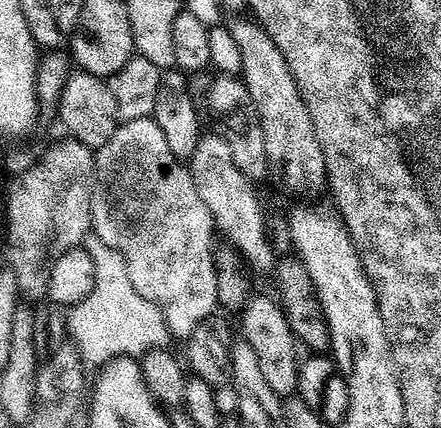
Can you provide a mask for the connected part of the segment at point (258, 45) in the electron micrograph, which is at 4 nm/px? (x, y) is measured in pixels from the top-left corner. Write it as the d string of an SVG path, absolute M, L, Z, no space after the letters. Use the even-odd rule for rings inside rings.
M234 16L232 20L229 19L228 25L232 32L233 39L236 44L240 44L240 60L242 61L242 72L240 75L241 81L246 83L248 88L248 96L252 96L252 104L256 104L256 116L260 116L260 128L264 132L264 152L266 153L266 165L268 167L269 177L275 178L284 189L290 194L318 194L324 190L326 186L326 165L324 164L324 152L320 148L320 140L316 140L316 132L312 128L312 120L308 116L308 108L304 104L304 100L300 96L300 92L296 88L296 80L292 76L292 72L288 68L288 64L284 60L284 56L280 52L280 48L276 48L276 44L272 40L272 36L268 36L265 28L258 23L253 17L238 18L242 16Z

